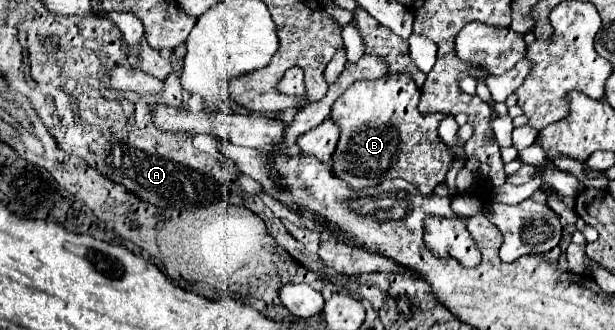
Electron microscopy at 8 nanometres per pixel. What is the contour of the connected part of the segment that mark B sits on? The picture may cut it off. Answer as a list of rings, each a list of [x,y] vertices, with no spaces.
[[[402,74],[400,78],[382,76],[378,80],[354,82],[332,104],[332,112],[330,112],[330,118],[340,126],[340,140],[332,156],[332,172],[336,174],[336,178],[348,182],[352,190],[378,186],[386,178],[402,178],[414,184],[420,190],[420,194],[424,196],[434,194],[436,186],[444,182],[454,156],[438,134],[438,122],[442,120],[442,114],[420,114],[418,100],[420,100],[420,90],[416,88],[414,80],[408,74]]]

